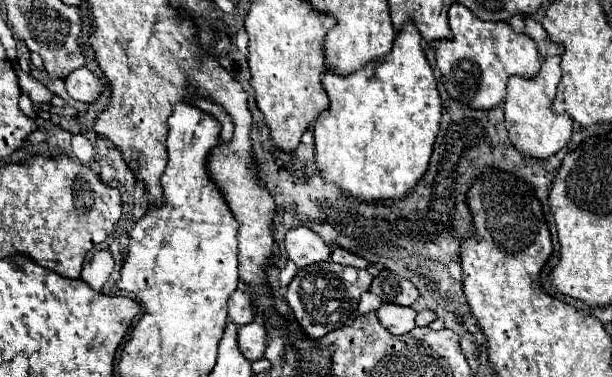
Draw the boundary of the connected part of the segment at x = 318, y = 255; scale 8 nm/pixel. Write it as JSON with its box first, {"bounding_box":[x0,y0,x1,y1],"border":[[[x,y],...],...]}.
{"bounding_box":[285,227,331,267],"border":[[[293,227],[285,235],[285,251],[287,257],[297,265],[305,267],[317,261],[325,261],[331,255],[331,247],[317,237],[317,233],[311,233],[309,227]]]}

